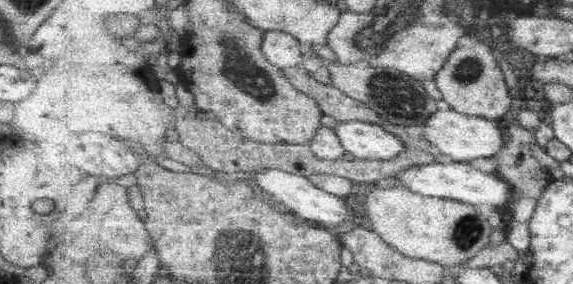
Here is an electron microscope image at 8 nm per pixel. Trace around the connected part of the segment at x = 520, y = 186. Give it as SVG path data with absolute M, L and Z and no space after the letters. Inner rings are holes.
M515 119L507 125L506 130L511 138L493 157L497 161L495 171L511 185L515 197L541 197L555 179L548 172L548 168L534 157L532 152L532 144L536 144L534 132L524 129Z

